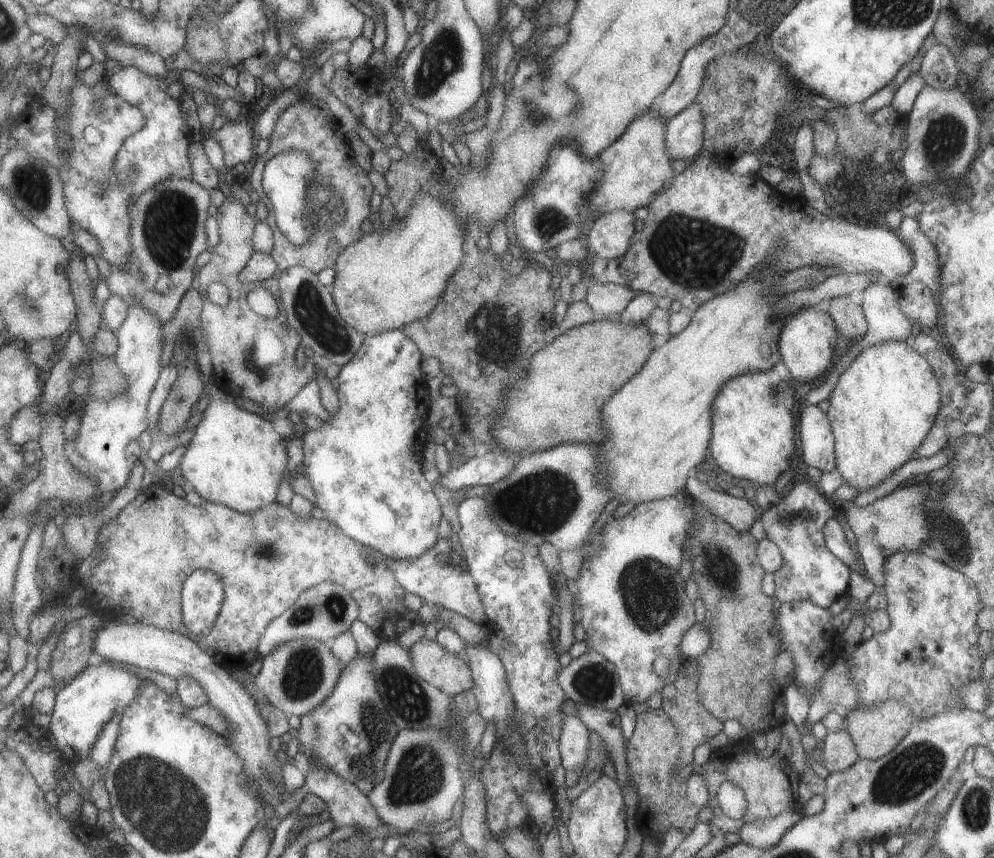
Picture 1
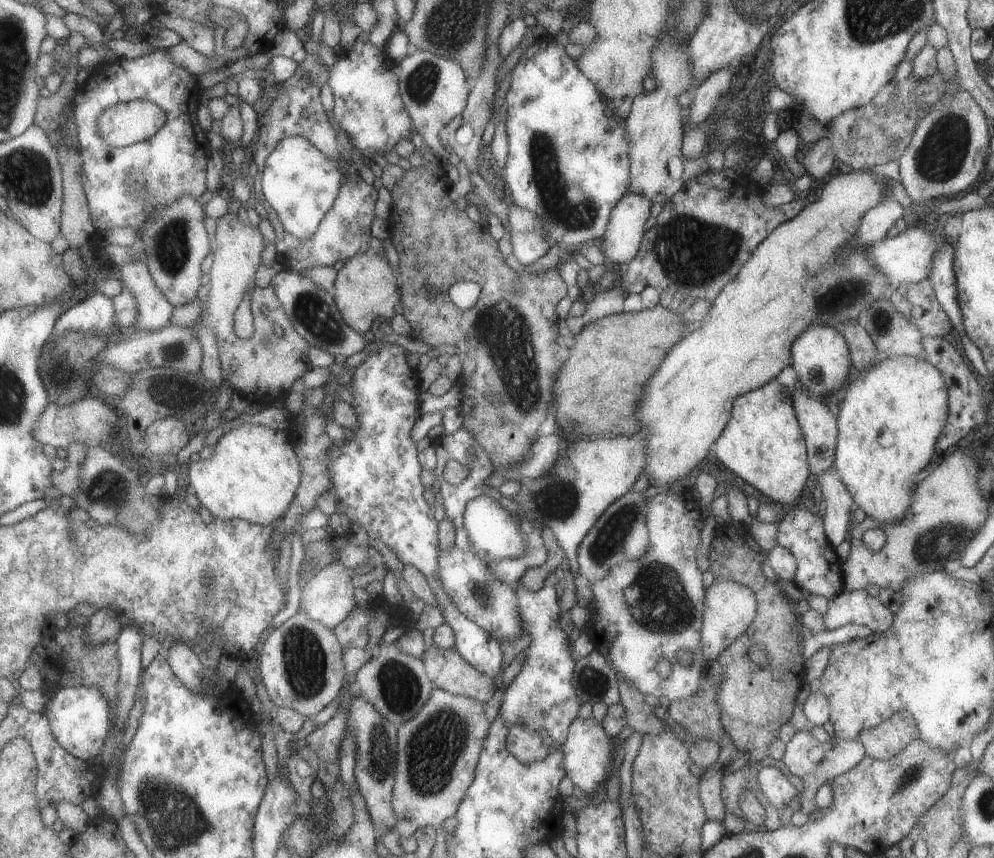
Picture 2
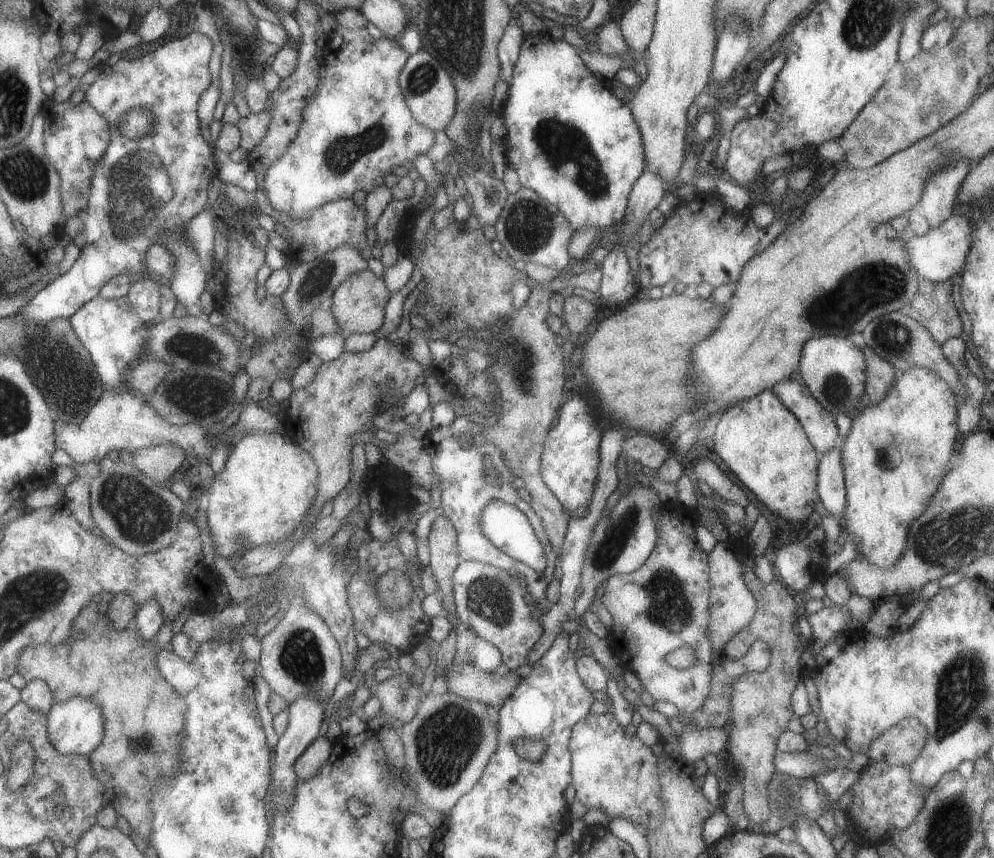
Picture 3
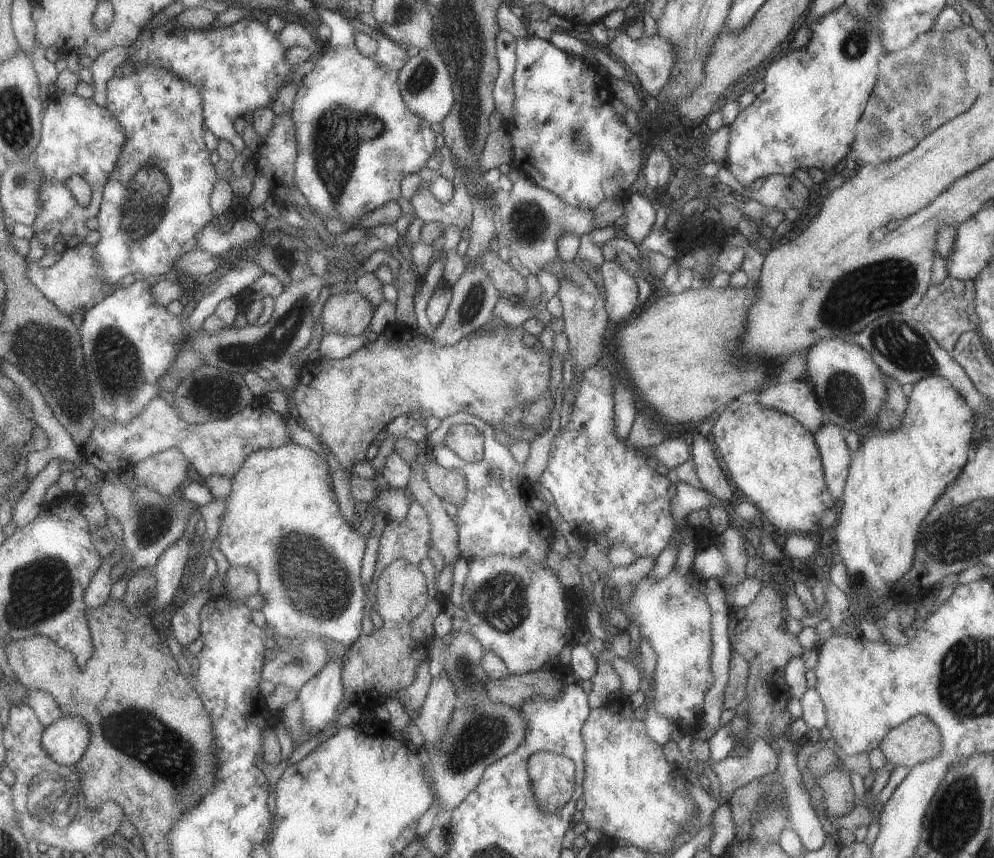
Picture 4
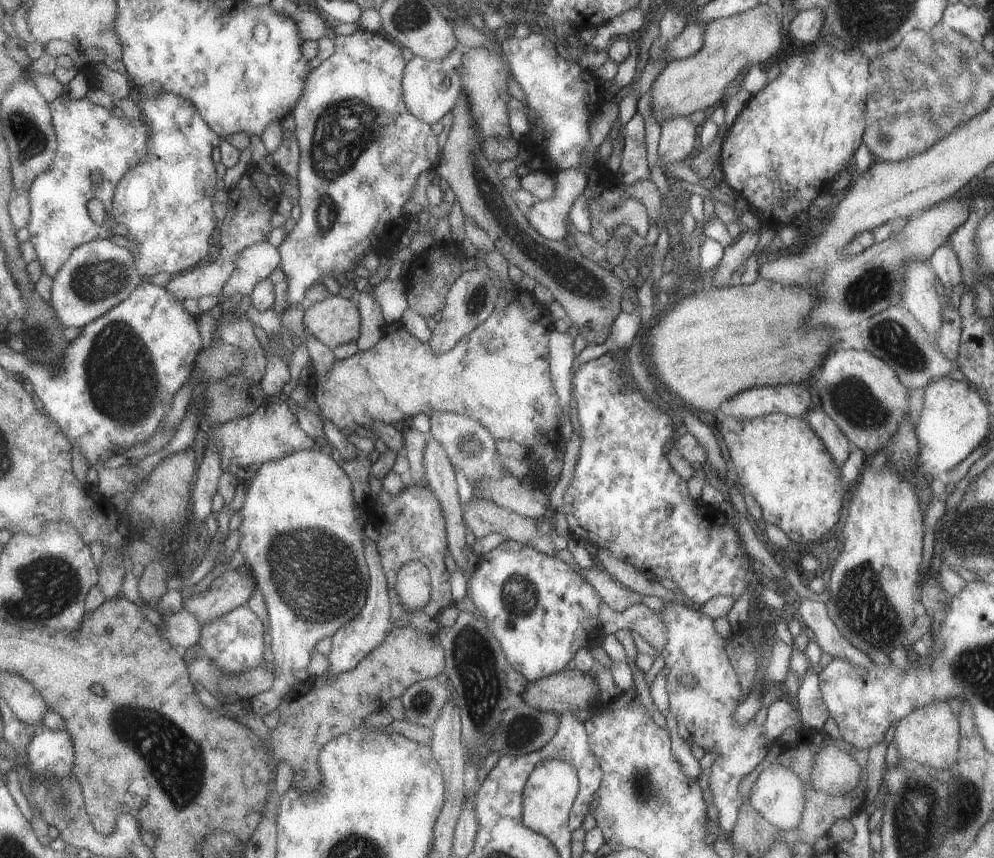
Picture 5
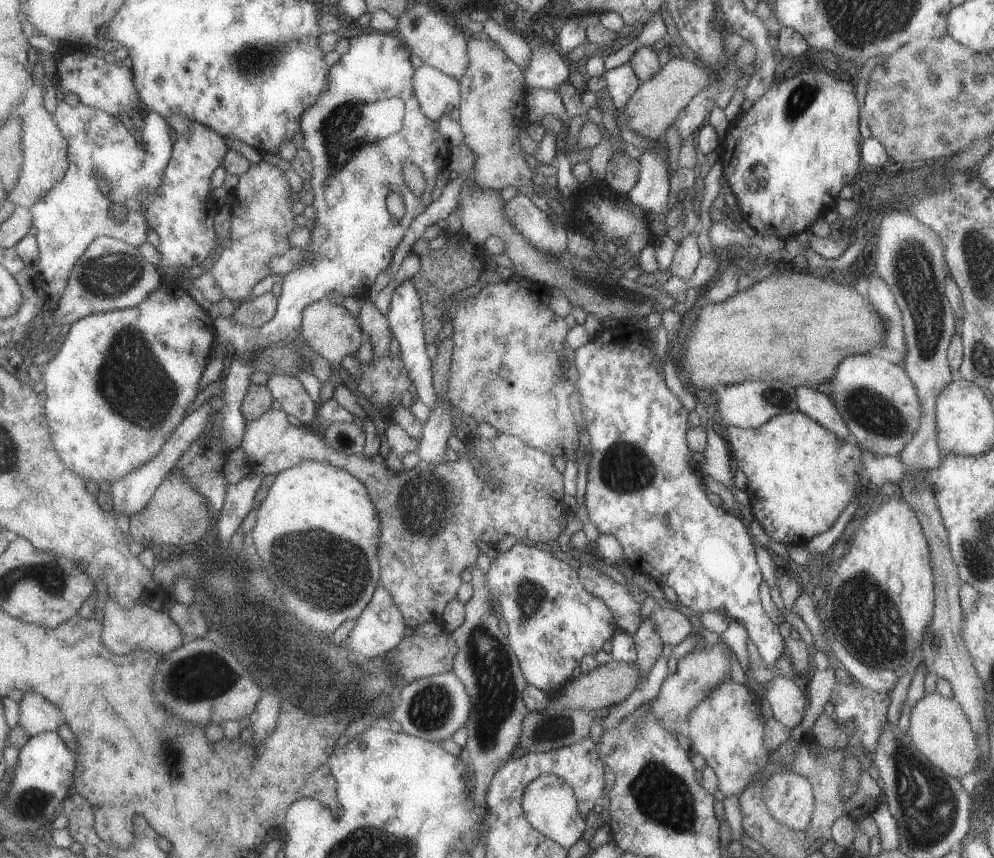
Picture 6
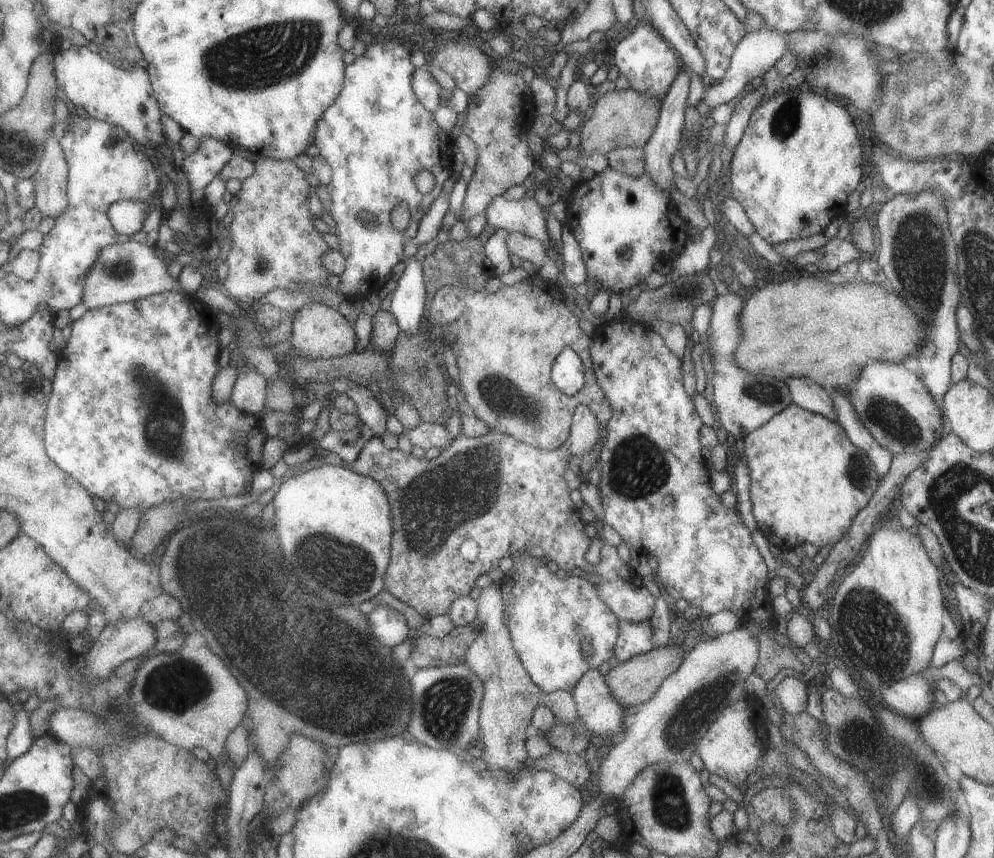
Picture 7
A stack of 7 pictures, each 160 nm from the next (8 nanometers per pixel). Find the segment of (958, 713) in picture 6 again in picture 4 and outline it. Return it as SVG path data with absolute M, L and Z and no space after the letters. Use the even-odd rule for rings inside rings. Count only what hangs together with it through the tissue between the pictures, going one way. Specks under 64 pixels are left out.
M918 714L888 730L878 747L895 767L912 767L935 758L941 746L937 725L926 714Z

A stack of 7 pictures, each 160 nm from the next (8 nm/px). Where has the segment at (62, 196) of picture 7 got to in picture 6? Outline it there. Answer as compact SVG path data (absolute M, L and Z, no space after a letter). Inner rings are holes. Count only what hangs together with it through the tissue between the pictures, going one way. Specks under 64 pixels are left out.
M37 85L31 86L23 102L19 103L12 115L23 120L24 165L21 178L15 190L9 192L8 199L21 207L35 206L51 189L57 186L70 170L68 142L54 115L47 112L42 90Z

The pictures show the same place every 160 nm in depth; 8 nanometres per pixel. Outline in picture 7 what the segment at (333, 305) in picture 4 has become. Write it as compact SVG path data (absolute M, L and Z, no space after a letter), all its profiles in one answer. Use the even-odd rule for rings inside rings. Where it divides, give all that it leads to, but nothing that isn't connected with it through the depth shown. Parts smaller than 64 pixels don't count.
M309 303L297 311L292 347L297 354L318 360L319 358L343 357L355 351L357 338L354 327L335 308L322 303Z

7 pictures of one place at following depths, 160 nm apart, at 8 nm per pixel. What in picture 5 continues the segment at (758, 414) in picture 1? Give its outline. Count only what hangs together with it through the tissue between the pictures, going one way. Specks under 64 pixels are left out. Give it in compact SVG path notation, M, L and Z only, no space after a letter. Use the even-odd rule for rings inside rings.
M781 413L766 414L763 416L756 416L752 419L736 419L729 415L726 415L719 423L719 434L725 442L727 447L727 456L729 456L728 464L730 468L735 471L737 475L737 485L741 486L744 491L749 491L751 496L755 499L755 502L759 505L762 512L762 519L765 524L775 525L783 534L786 534L795 544L807 545L809 542L818 541L821 544L821 536L825 533L831 532L829 528L836 522L839 522L839 510L843 506L843 498L845 497L845 490L841 486L841 473L840 468L832 461L831 455L824 448L820 438L816 436L813 429L805 422L803 417L794 417Z

